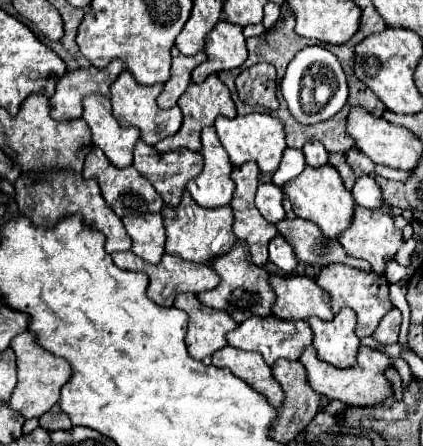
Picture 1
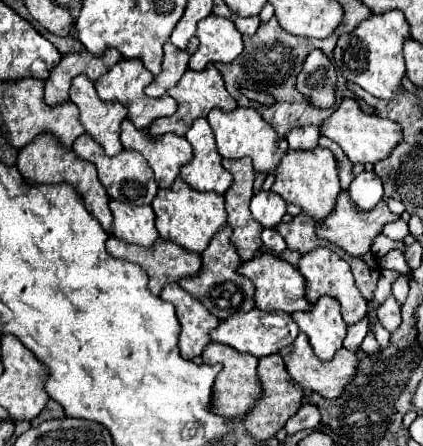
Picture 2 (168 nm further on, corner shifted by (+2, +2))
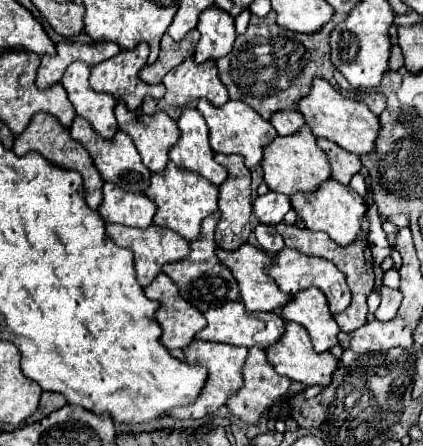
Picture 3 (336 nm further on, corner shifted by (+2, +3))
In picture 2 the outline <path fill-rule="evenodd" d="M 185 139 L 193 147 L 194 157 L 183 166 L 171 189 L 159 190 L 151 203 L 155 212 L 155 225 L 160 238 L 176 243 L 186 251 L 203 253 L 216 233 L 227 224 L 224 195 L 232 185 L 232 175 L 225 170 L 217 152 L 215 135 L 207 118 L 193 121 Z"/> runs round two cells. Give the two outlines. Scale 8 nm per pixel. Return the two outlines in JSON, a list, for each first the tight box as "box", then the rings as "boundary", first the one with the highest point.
[{"box":[180,118,232,196],"boundary":[[[207,118],[193,121],[184,137],[191,143],[194,157],[181,169],[180,179],[194,191],[224,196],[232,185],[232,175],[223,167],[221,155],[217,152],[215,135]]]},{"box":[151,179,227,253],"boundary":[[[175,179],[171,189],[159,190],[151,203],[155,212],[155,225],[160,238],[176,243],[186,251],[203,253],[216,233],[227,224],[227,210],[223,195],[213,192],[194,191],[187,183]]]}]

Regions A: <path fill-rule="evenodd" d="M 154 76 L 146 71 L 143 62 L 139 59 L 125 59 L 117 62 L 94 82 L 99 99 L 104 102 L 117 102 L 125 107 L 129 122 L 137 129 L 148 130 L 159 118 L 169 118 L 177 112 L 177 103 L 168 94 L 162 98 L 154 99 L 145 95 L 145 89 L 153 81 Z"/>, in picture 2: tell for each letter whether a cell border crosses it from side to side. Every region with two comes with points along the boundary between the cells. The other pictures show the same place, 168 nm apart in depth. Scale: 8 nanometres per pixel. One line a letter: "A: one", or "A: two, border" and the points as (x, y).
A: one

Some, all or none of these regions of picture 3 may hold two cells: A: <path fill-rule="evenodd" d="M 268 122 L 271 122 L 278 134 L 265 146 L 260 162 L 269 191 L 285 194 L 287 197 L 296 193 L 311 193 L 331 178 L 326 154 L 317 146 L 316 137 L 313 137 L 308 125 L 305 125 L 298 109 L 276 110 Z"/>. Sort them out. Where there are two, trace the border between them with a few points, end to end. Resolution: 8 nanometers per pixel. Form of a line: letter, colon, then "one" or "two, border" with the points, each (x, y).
A: two, border (304, 125), (301, 125), (287, 135), (277, 135)

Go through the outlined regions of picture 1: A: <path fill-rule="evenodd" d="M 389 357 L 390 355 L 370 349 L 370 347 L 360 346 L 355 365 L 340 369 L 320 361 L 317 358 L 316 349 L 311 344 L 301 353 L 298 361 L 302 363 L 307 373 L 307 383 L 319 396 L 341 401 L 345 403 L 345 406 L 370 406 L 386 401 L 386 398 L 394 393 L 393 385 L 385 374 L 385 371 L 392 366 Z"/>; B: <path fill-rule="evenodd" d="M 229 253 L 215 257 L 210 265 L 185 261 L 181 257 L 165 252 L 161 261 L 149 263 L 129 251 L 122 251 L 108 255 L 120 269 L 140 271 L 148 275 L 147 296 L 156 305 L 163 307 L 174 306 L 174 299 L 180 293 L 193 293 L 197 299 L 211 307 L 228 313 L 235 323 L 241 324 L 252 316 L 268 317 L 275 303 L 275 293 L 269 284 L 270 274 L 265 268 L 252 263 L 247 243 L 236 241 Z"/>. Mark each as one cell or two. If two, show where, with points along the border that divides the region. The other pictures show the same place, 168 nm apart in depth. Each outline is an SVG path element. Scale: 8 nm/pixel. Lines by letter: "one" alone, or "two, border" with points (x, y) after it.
A: one
B: two, border (211, 265), (219, 280), (213, 288), (202, 290), (196, 295)

